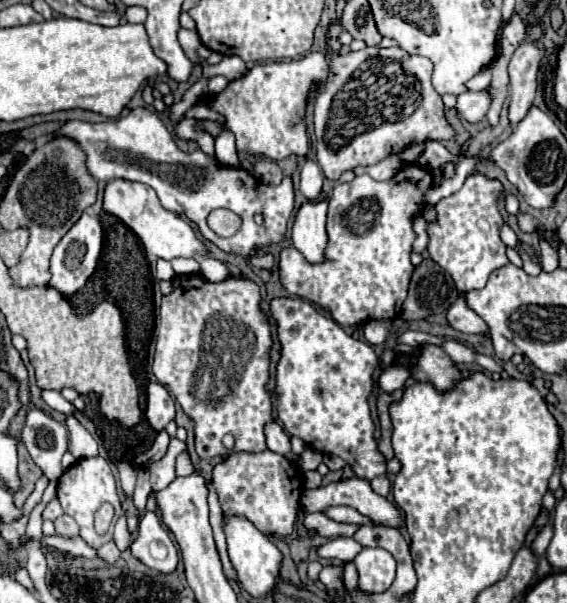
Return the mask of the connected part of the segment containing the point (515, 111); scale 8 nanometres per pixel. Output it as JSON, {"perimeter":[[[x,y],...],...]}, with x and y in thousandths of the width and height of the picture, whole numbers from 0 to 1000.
{"perimeter":[[[919,71],[898,101],[898,201],[905,207],[912,207],[940,174],[951,101],[965,95],[965,88],[968,81],[958,88],[940,71]]]}

